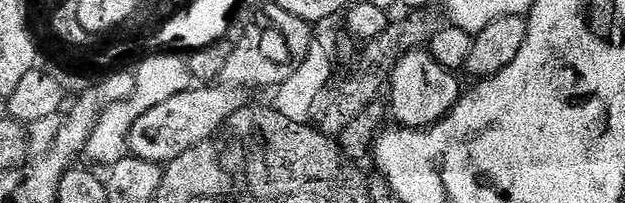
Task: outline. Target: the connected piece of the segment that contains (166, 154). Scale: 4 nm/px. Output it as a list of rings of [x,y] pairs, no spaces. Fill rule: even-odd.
[[[202,84],[195,85],[194,89],[188,92],[180,92],[180,96],[172,96],[172,100],[164,100],[164,104],[153,106],[145,115],[140,118],[136,124],[133,140],[131,139],[130,146],[133,157],[143,158],[149,162],[156,162],[159,164],[169,164],[174,162],[180,156],[184,156],[184,152],[195,150],[196,147],[204,145],[204,143],[211,141],[221,126],[225,127],[229,120],[238,110],[243,109],[244,101],[242,102],[241,89],[233,88],[229,90],[226,86],[202,86]]]

